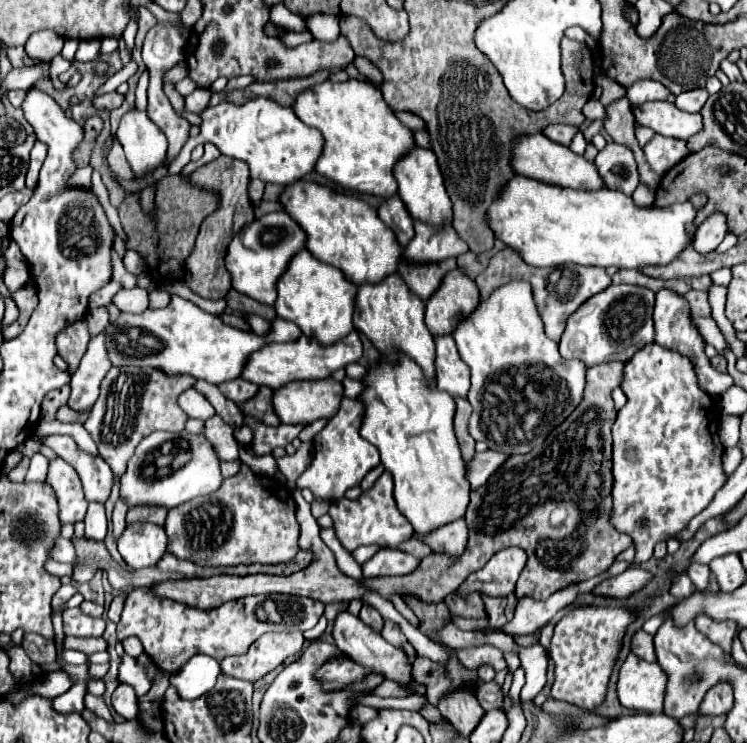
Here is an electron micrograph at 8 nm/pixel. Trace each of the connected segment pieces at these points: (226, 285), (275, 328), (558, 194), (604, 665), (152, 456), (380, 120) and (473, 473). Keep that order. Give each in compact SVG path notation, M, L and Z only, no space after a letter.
M220 156L204 166L200 166L198 170L192 172L192 182L202 186L202 188L210 188L220 192L222 202L220 208L216 212L212 212L208 218L204 218L198 238L196 238L196 246L186 262L186 276L184 282L190 286L192 292L200 294L202 298L210 298L210 300L220 300L228 290L230 290L230 274L224 268L224 256L226 256L226 248L230 244L230 240L234 238L234 234L248 222L254 220L254 212L252 212L252 202L248 198L248 182L250 182L250 172L246 162L242 160L234 160L234 158L226 158Z
M172 296L168 306L162 310L148 308L142 314L120 312L120 316L106 326L106 350L108 350L108 358L110 358L112 366L150 366L150 368L162 370L170 376L188 374L188 376L194 376L198 380L206 380L206 382L218 386L222 382L238 378L242 374L242 366L244 366L246 358L252 352L260 350L264 344L296 340L296 338L300 338L300 334L302 334L302 330L298 330L298 326L294 322L288 322L282 318L276 318L272 322L272 332L268 336L258 336L254 332L242 332L238 328L226 326L218 316L212 316L212 314L200 310L192 302L188 302L180 296Z
M518 174L502 186L498 204L486 210L486 222L494 236L516 250L530 266L586 264L640 268L668 264L690 244L686 224L694 216L696 210L690 202L666 208L640 208L618 190L570 190Z
M572 608L554 628L552 660L556 662L556 682L550 696L584 708L598 706L606 696L606 686L620 650L624 630L632 620L634 614L624 608Z
M152 432L146 436L128 462L126 474L120 478L120 496L128 506L180 506L196 496L208 496L222 484L220 458L204 434Z
M358 80L322 82L298 94L292 110L304 124L320 130L324 138L322 154L316 162L316 170L322 176L344 188L380 198L390 198L398 192L392 168L414 146L414 138L410 128L402 126L384 102L380 88Z
M486 450L482 454L476 454L470 464L466 464L466 480L470 482L470 490L476 490L482 486L506 460L508 456L496 450Z

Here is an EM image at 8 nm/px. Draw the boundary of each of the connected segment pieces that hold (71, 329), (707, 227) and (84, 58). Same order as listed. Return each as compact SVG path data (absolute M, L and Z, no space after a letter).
M86 318L68 324L58 336L56 336L56 348L58 348L58 356L62 356L62 360L68 364L68 372L72 374L74 368L78 368L82 354L86 352L86 346L90 342L90 334L88 334L88 326L86 326Z
M712 214L696 230L696 238L694 238L692 246L700 254L710 254L718 248L718 244L724 240L726 234L728 234L728 226L726 226L724 214Z
M92 38L92 40L82 40L78 46L78 52L74 56L74 60L78 62L90 62L94 58L98 58L98 48L100 48L100 40Z

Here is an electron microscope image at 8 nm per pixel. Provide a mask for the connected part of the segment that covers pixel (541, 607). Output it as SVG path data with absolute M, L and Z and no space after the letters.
M616 561L600 576L586 580L586 582L580 582L576 586L568 586L564 590L558 590L548 600L532 600L532 598L518 600L514 620L504 624L504 632L506 634L532 634L534 630L548 624L558 614L558 610L562 610L566 606L572 606L580 594L590 592L592 588L606 580L606 578L617 576L629 566L630 563L628 562Z

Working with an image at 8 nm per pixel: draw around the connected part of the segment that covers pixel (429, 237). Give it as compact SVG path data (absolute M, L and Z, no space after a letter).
M414 220L414 238L404 248L404 258L408 262L438 262L448 256L458 256L468 252L466 242L458 238L456 230L450 226L442 226L442 230L434 230L434 226L426 226L424 222Z

